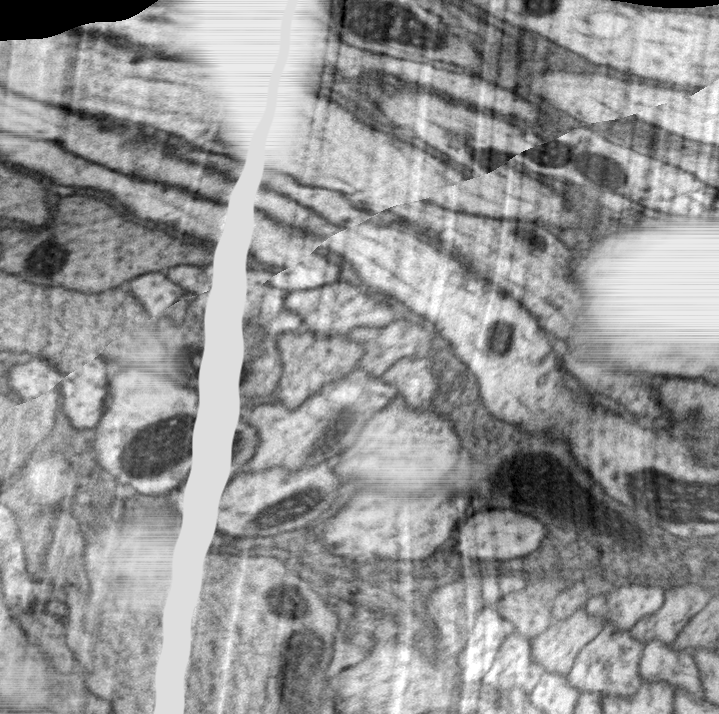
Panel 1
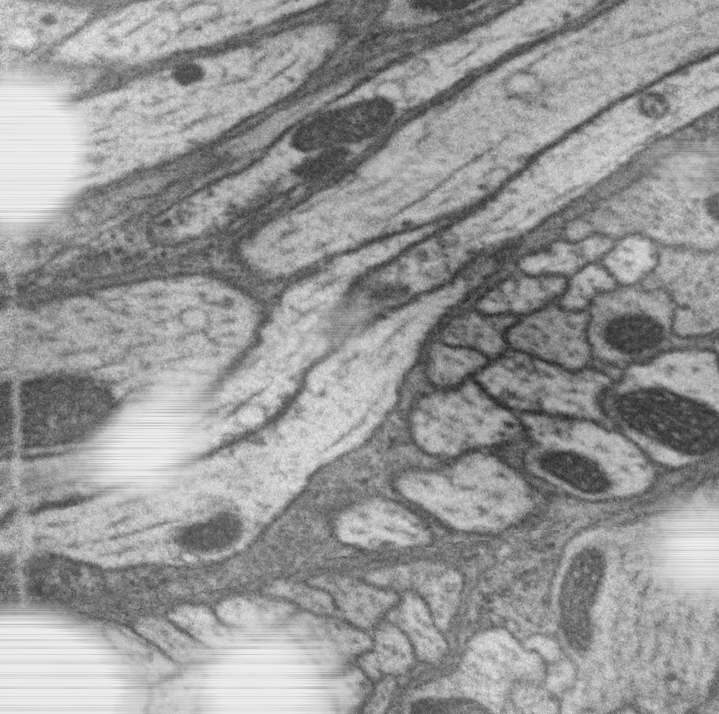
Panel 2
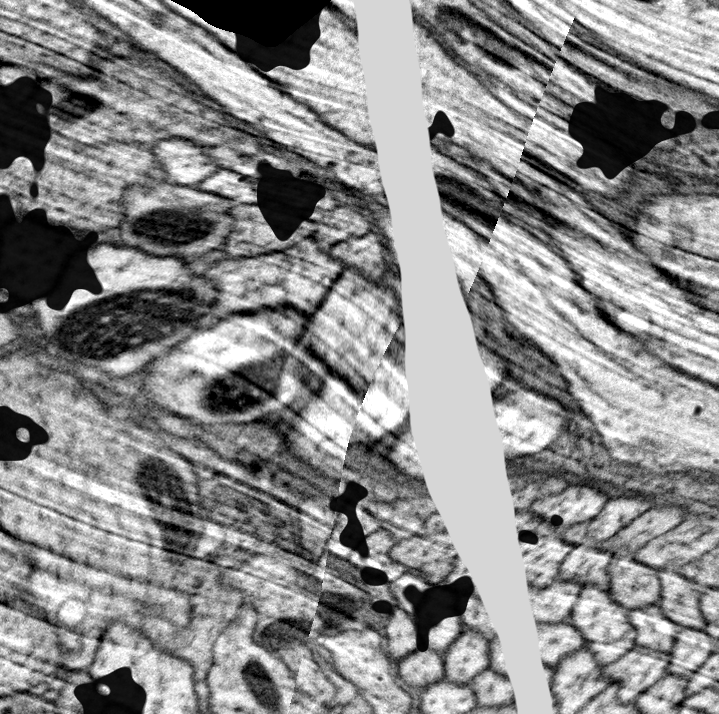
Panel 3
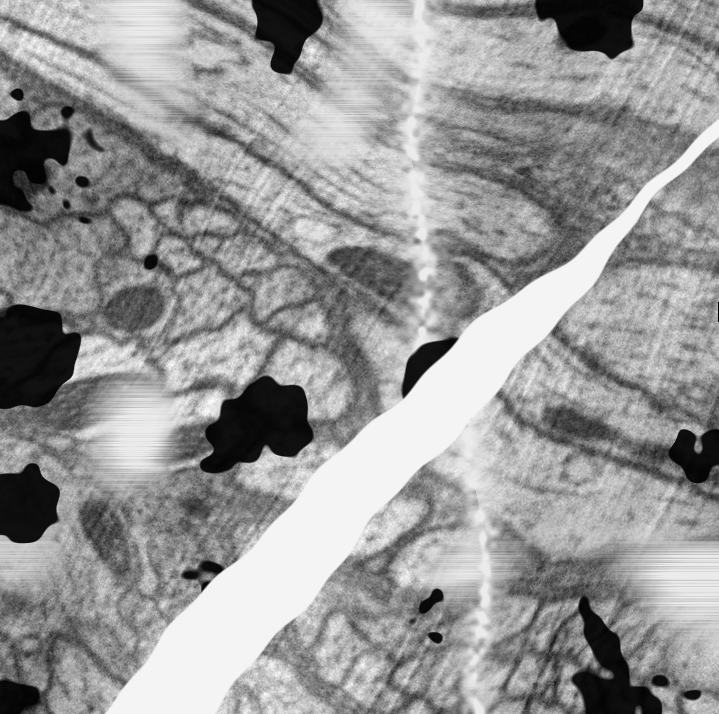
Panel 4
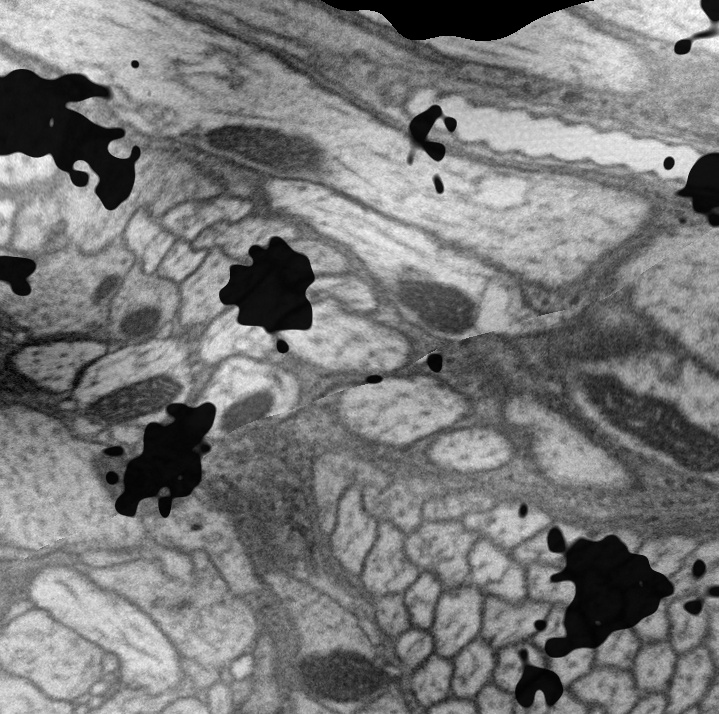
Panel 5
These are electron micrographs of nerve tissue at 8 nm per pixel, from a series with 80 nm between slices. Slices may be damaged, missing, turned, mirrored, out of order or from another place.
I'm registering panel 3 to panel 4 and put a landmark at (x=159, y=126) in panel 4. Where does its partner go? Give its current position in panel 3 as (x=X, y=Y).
(x=242, y=89)

